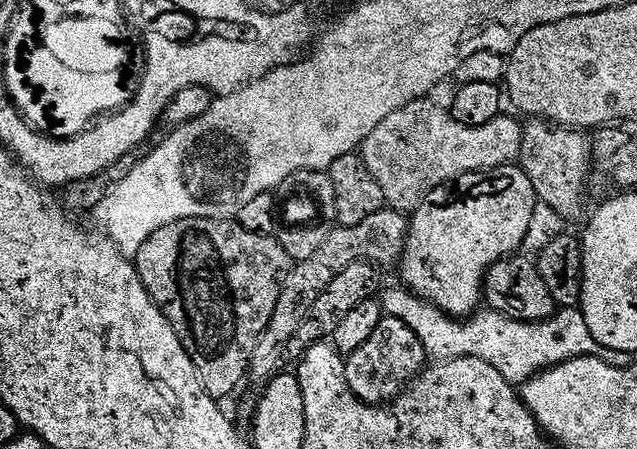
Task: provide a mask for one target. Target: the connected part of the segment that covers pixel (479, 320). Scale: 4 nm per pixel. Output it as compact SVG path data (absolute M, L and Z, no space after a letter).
M577 307L562 308L551 317L538 322L519 322L483 309L464 323L464 331L473 338L470 356L497 369L507 382L515 385L521 385L538 376L540 371L557 364L582 358L586 354L585 349L593 341L584 325L582 310Z

